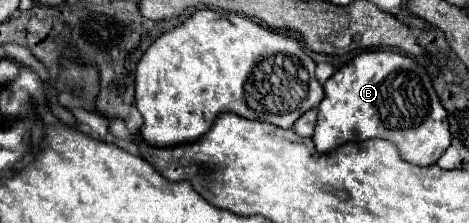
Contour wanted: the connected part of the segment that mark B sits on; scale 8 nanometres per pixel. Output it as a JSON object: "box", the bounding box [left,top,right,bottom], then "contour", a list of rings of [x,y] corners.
{"box":[313,50,451,166],"contour":[[[389,50],[363,52],[363,54],[355,56],[347,66],[337,70],[325,82],[323,88],[325,88],[325,98],[319,104],[319,120],[317,120],[315,134],[313,134],[315,148],[321,154],[329,154],[347,142],[383,138],[383,140],[393,142],[399,148],[401,158],[405,158],[407,162],[411,162],[415,166],[431,166],[443,156],[443,152],[451,144],[447,112],[441,106],[441,102],[431,86],[431,78],[413,58],[409,58],[405,54],[389,52]]]}

